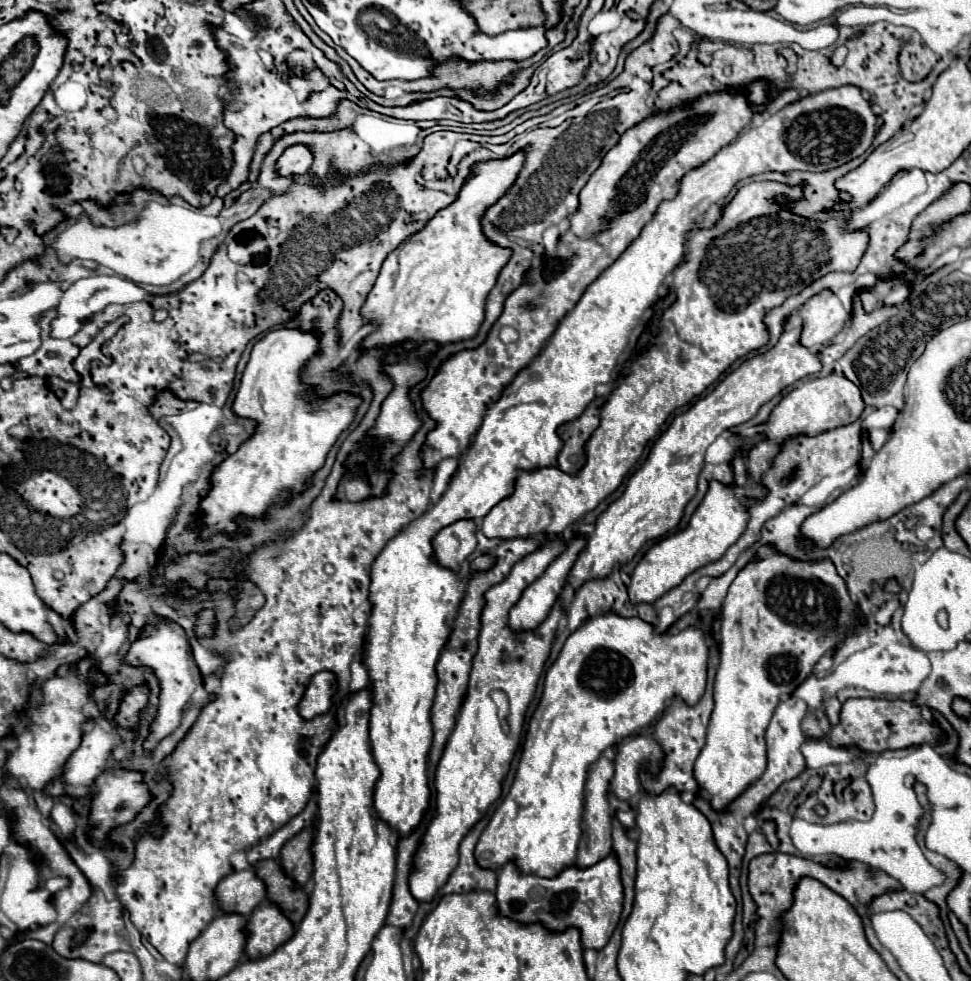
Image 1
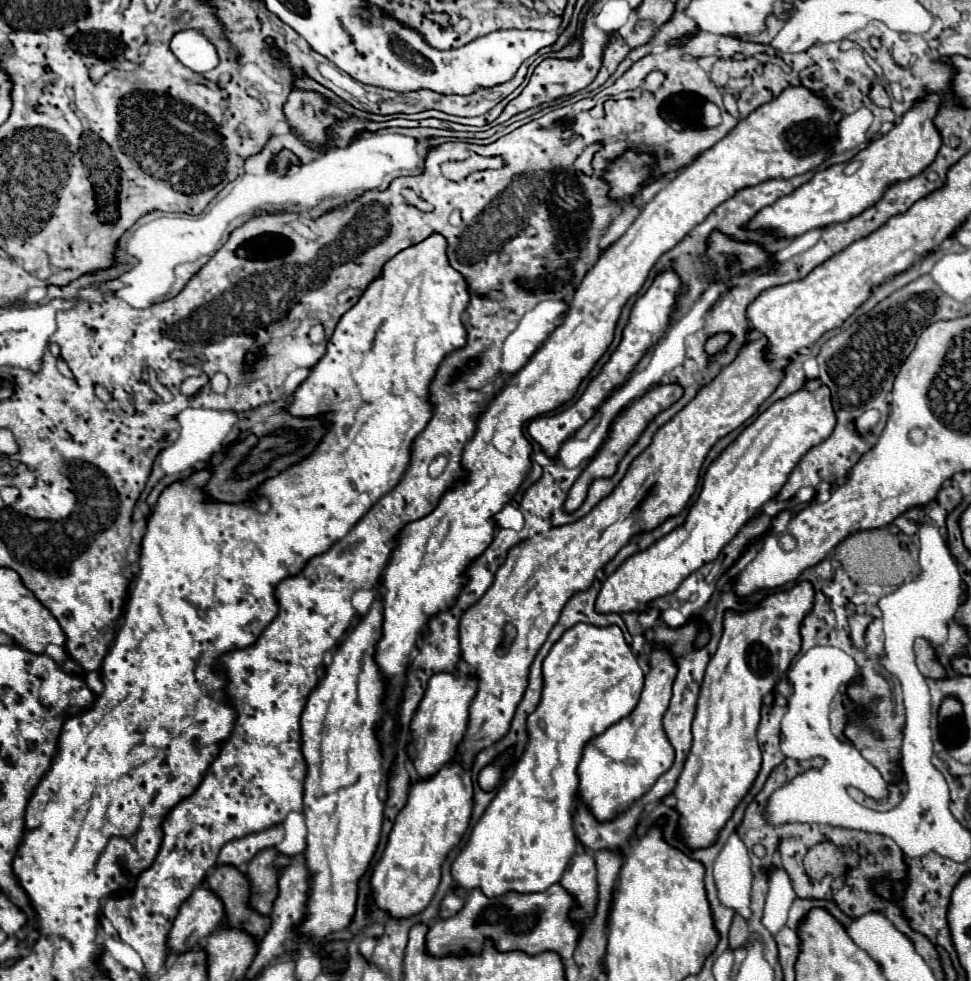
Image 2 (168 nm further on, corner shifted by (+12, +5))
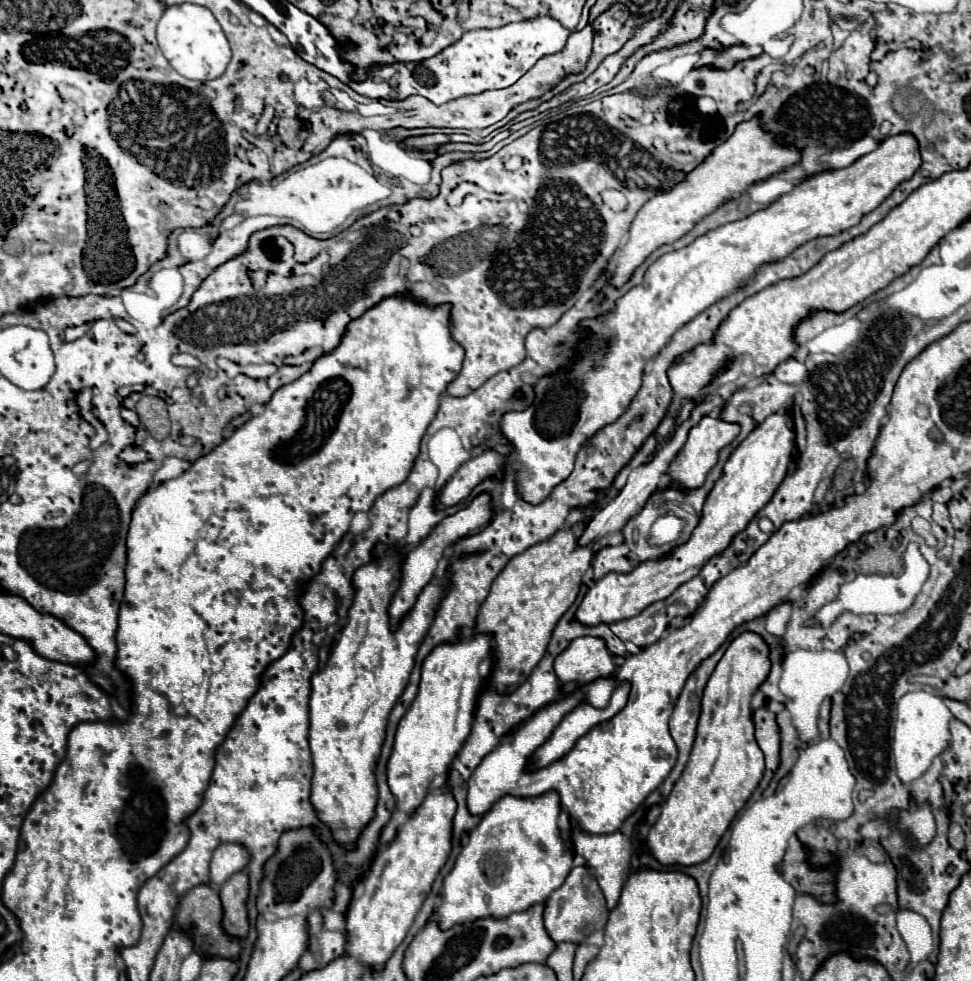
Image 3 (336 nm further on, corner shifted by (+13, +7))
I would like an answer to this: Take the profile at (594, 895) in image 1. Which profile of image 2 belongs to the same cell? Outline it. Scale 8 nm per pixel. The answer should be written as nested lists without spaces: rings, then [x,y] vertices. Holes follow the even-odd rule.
[[[555,884],[555,886],[551,886],[539,894],[509,892],[509,894],[499,896],[499,898],[487,898],[481,894],[481,890],[473,890],[459,914],[445,918],[445,920],[437,920],[437,922],[433,922],[433,926],[429,926],[427,938],[425,938],[425,950],[433,958],[481,954],[483,946],[487,942],[491,942],[491,946],[499,952],[519,950],[519,952],[525,952],[529,956],[535,956],[541,952],[557,952],[561,956],[561,960],[569,960],[573,956],[575,946],[577,946],[577,938],[581,934],[581,926],[577,926],[569,920],[569,912],[573,906],[575,906],[575,900],[567,894],[565,888],[561,888],[561,884]]]

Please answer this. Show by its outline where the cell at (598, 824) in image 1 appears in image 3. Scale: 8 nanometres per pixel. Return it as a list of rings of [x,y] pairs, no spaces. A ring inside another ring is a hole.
[[[574,866],[570,874],[566,876],[564,884],[550,894],[546,900],[546,910],[544,910],[544,924],[546,930],[550,932],[550,938],[560,944],[560,942],[586,942],[586,938],[596,932],[604,930],[606,926],[606,900],[602,896],[602,890],[590,870],[586,866]]]

